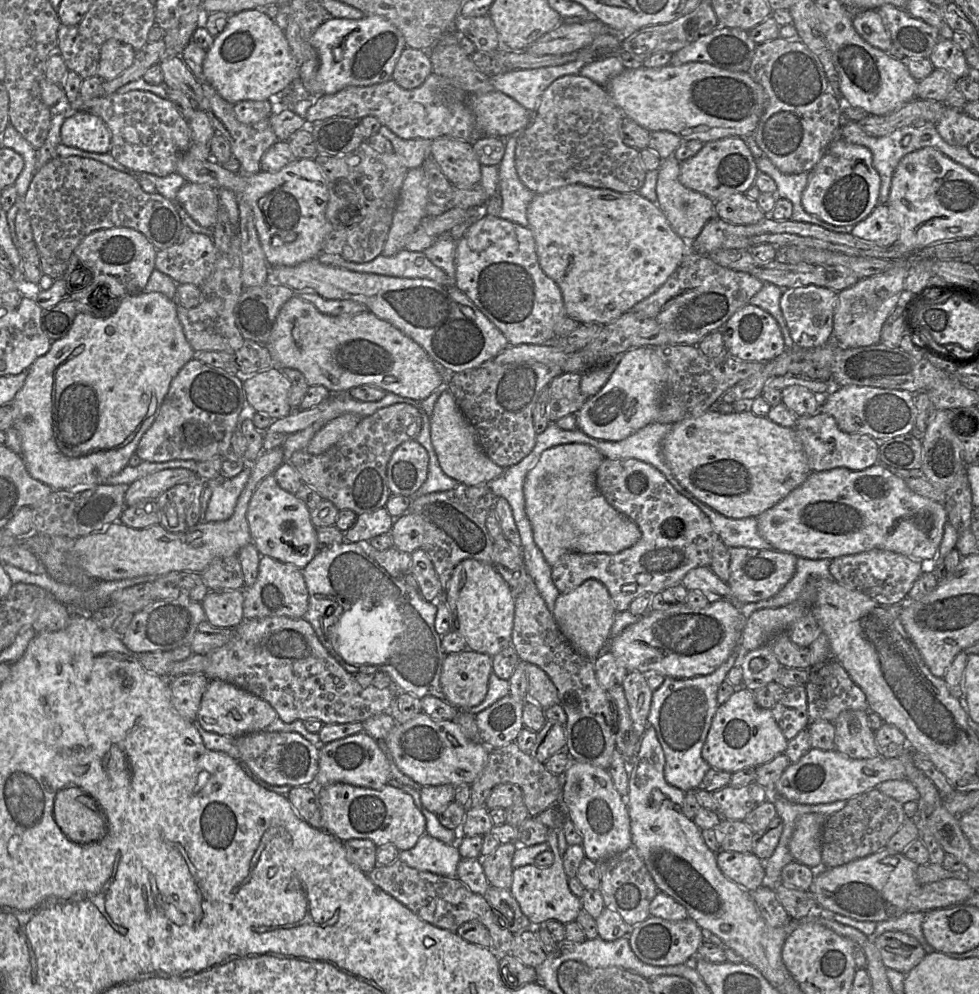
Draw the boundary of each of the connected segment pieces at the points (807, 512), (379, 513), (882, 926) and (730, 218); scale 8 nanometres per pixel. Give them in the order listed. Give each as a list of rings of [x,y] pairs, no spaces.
[[[877,463],[861,471],[850,470],[844,467],[833,468],[826,471],[812,471],[800,486],[792,490],[784,499],[764,511],[756,519],[759,534],[773,547],[774,550],[791,553],[797,557],[812,560],[833,560],[841,556],[859,554],[872,549],[895,552],[918,561],[924,559],[935,560],[938,547],[943,538],[945,524],[948,522],[947,512],[943,504],[939,504],[933,500],[916,494],[907,486],[904,479],[898,477]]]
[[[385,507],[374,512],[357,515],[356,521],[345,535],[347,542],[369,541],[370,539],[390,533],[396,518],[392,518]]]
[[[906,912],[898,918],[878,922],[874,933],[867,937],[872,941],[873,938],[885,932],[899,931],[914,937],[921,944],[926,954],[933,953],[935,950],[926,941],[922,932],[922,923],[926,913],[927,912]]]
[[[744,193],[731,194],[715,201],[715,216],[734,225],[756,224],[766,217],[757,200]]]

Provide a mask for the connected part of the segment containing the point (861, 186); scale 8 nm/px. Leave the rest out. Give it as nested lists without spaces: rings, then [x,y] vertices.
[[[838,137],[808,172],[808,183],[802,193],[802,206],[807,213],[826,223],[853,227],[879,204],[879,191],[880,176],[873,166],[871,151],[865,146]]]

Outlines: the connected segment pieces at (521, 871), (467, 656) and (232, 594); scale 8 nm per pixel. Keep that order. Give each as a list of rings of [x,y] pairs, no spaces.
[[[548,828],[547,843],[554,855],[554,862],[549,867],[538,867],[534,864],[525,865],[513,870],[513,881],[510,892],[518,902],[521,911],[531,924],[545,926],[550,920],[557,920],[563,924],[575,921],[582,908],[582,901],[575,896],[568,885],[563,860],[568,844],[563,828]]]
[[[468,648],[447,654],[440,676],[445,701],[457,709],[478,706],[486,697],[492,670],[489,655]]]
[[[243,589],[209,591],[201,601],[208,622],[218,628],[235,628],[243,617]]]

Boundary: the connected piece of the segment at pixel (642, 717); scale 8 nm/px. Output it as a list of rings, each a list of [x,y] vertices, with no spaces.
[[[636,671],[627,674],[622,683],[622,688],[624,690],[624,694],[628,702],[630,717],[633,724],[633,731],[639,737],[639,749],[640,749],[641,738],[644,735],[648,726],[647,719],[652,703],[653,691],[648,686],[645,679],[645,675]]]

